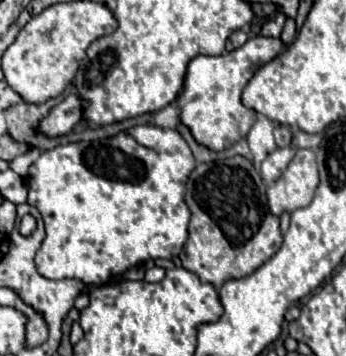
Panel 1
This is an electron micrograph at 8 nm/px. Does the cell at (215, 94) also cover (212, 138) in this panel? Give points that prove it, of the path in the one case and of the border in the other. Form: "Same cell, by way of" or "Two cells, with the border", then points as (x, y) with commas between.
Same cell, by way of (226, 117)

